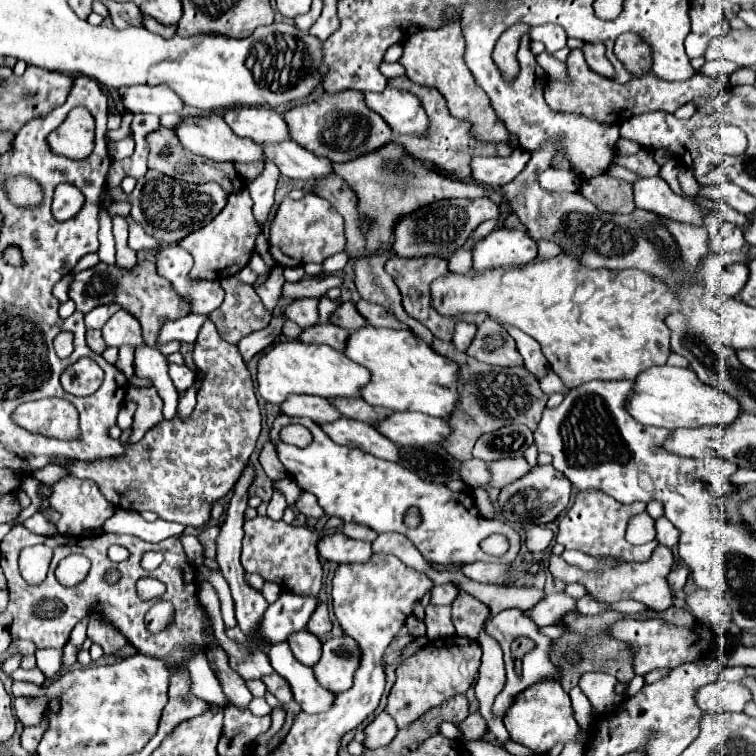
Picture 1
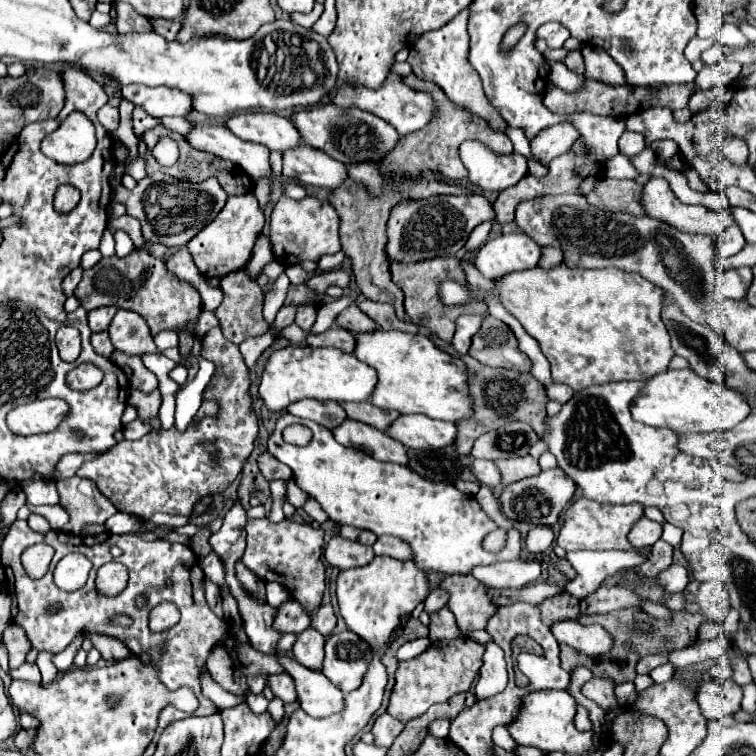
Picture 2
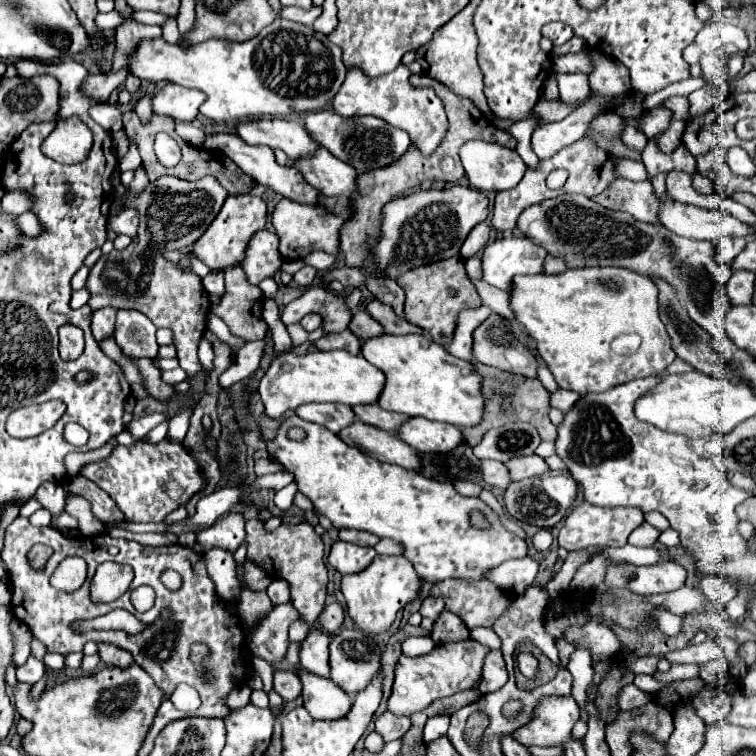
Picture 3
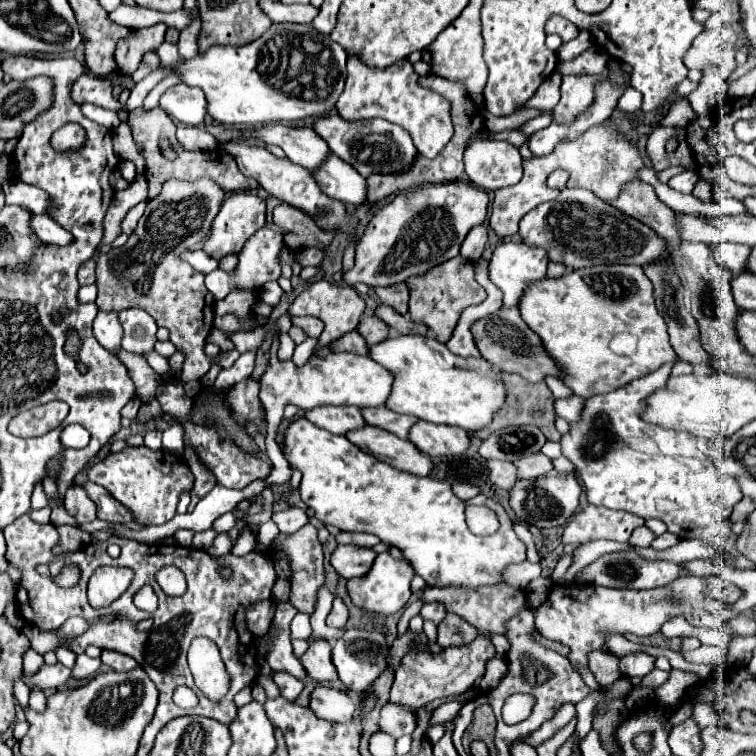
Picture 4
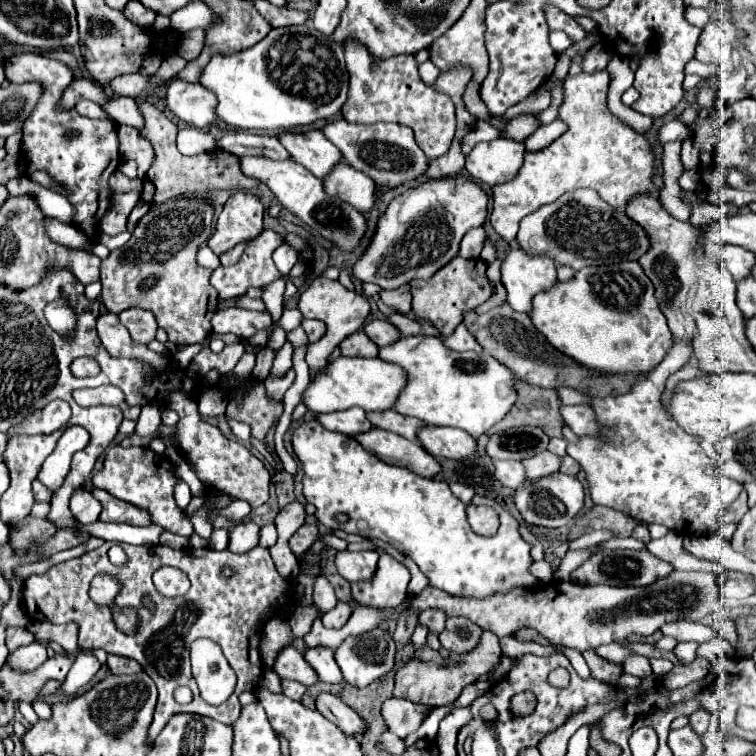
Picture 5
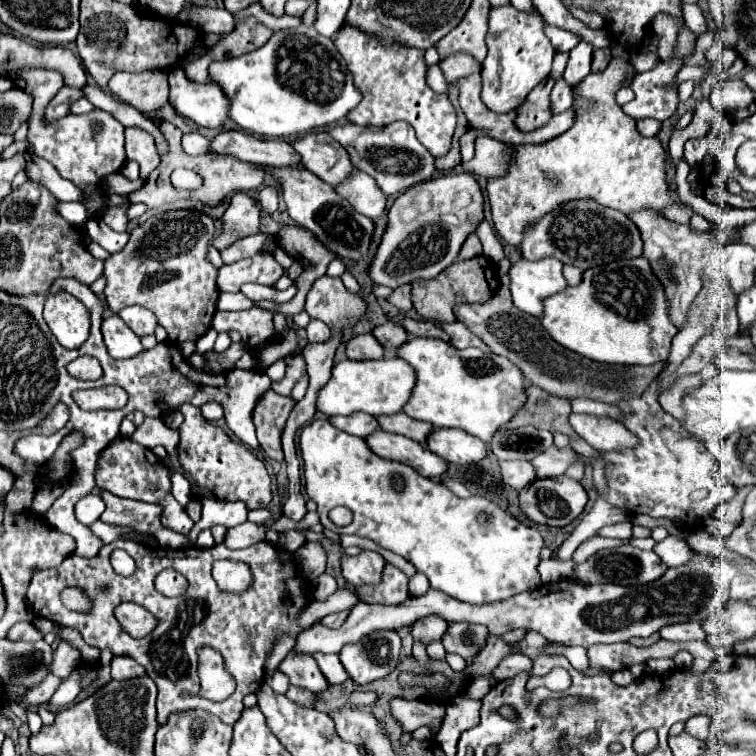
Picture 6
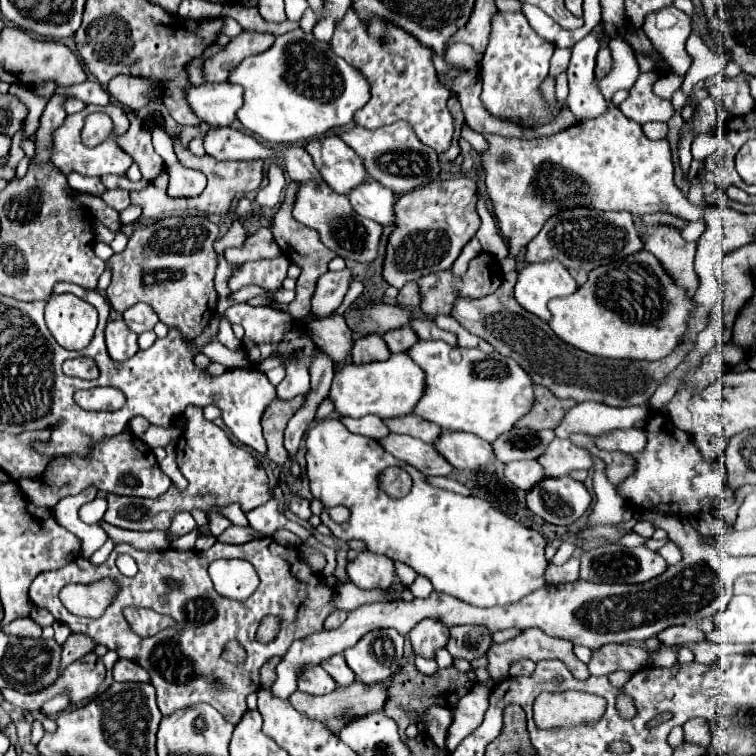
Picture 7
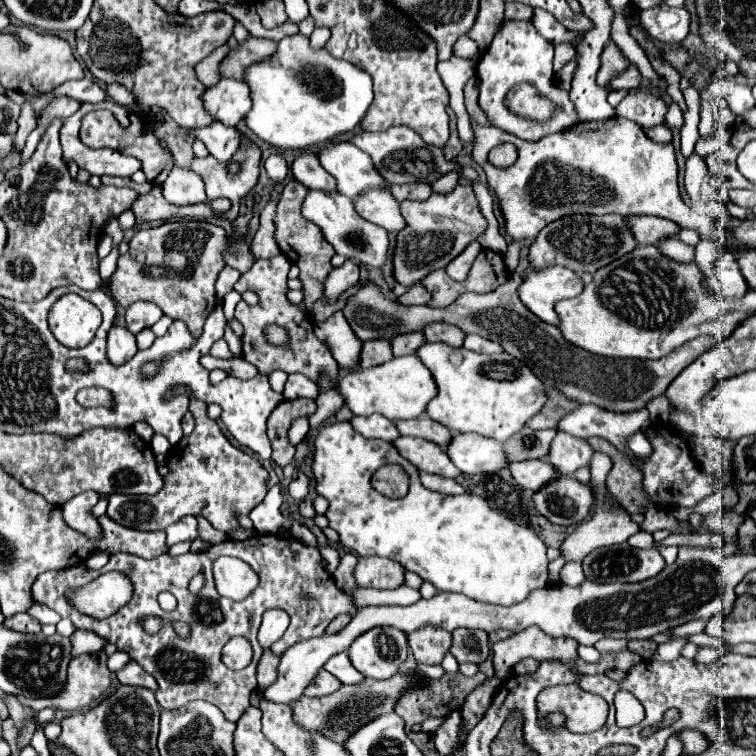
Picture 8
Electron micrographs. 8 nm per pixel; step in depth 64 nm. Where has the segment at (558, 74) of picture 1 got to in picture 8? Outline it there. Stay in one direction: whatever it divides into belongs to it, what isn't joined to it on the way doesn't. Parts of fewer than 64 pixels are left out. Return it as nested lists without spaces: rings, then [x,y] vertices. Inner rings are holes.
[[[630,64],[624,72],[620,72],[616,78],[608,82],[608,90],[620,90],[620,88],[636,88],[642,82],[642,76],[636,68],[636,64]],[[612,116],[608,120],[584,122],[536,142],[520,140],[493,126],[472,124],[472,128],[476,136],[472,156],[488,176],[488,188],[492,188],[506,222],[506,234],[516,242],[536,238],[546,224],[568,214],[652,214],[674,220],[682,228],[694,228],[700,232],[700,238],[718,234],[724,248],[732,242],[722,230],[712,230],[710,218],[704,218],[682,202],[672,144],[648,140],[642,128],[632,120]],[[506,142],[518,148],[518,160],[508,168],[494,168],[488,162],[488,152]]]

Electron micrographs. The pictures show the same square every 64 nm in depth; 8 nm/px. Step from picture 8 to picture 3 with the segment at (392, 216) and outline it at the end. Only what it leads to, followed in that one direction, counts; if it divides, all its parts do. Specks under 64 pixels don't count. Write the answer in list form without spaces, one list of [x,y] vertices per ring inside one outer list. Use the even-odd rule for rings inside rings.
[[[320,148],[312,160],[298,160],[292,164],[302,172],[304,180],[326,196],[350,196],[356,192],[356,170]]]

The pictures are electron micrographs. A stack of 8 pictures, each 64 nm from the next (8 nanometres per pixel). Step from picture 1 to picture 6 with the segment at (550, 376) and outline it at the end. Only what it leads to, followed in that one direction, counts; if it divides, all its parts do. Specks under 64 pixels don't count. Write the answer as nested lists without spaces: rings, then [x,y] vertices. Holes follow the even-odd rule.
[[[570,412],[570,426],[574,432],[584,438],[592,448],[598,450],[622,450],[634,446],[634,436],[614,420],[598,418],[592,414],[576,414]]]

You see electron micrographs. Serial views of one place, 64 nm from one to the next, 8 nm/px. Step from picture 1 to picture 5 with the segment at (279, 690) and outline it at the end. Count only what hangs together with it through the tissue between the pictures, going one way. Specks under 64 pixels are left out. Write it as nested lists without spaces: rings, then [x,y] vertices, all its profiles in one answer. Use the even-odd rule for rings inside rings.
[[[282,680],[282,692],[284,692],[284,696],[288,696],[292,700],[300,700],[304,690],[306,690],[304,684],[296,684],[294,680]]]

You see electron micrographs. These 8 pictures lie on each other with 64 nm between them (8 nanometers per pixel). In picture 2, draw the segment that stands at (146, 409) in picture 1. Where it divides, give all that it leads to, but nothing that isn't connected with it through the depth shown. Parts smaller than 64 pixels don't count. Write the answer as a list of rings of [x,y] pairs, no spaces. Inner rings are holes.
[[[132,388],[128,392],[128,402],[138,408],[138,418],[140,420],[148,420],[152,428],[160,428],[158,410],[160,410],[162,400],[160,400],[160,392],[158,390],[154,390],[150,394],[144,394],[144,392]]]

